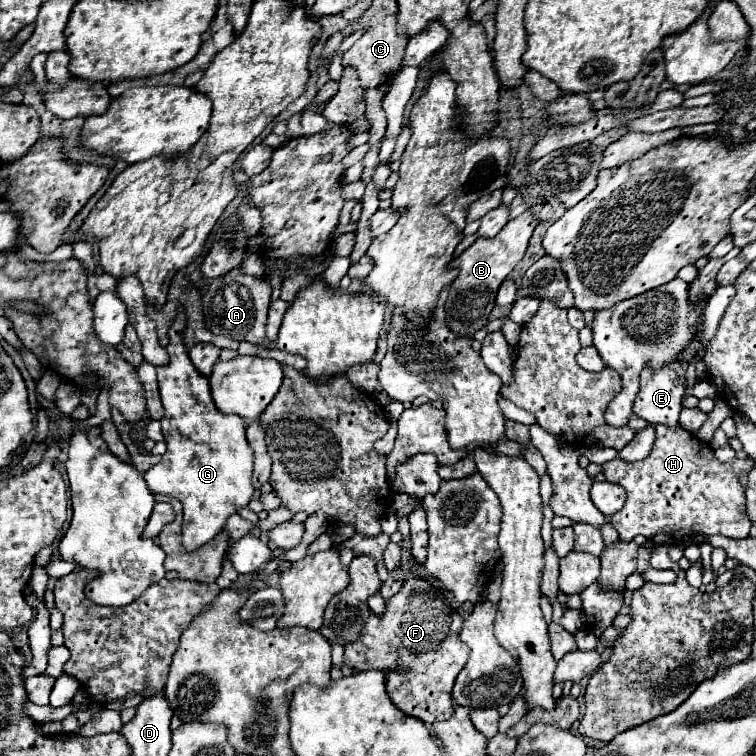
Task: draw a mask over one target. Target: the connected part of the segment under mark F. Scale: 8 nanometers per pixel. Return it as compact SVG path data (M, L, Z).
M408 574L402 590L398 594L394 594L386 604L388 604L386 614L382 618L372 614L362 630L362 636L354 644L346 646L346 652L344 652L346 666L350 666L356 672L386 670L386 692L392 700L392 704L396 708L400 708L404 714L414 716L426 724L448 718L452 714L452 706L454 706L452 686L454 686L458 672L466 664L468 652L470 652L466 648L466 644L462 644L458 638L460 628L462 628L458 610L452 608L452 604L444 598L440 588L432 586L418 574Z

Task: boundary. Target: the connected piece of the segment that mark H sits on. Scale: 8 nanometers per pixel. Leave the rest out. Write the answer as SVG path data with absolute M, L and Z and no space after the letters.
M662 424L656 426L656 442L646 460L640 462L624 462L620 458L614 458L602 466L602 472L608 482L618 484L626 490L628 500L620 512L616 512L610 518L610 524L618 530L622 542L630 542L636 534L646 536L654 544L676 544L688 536L704 534L714 536L722 534L726 538L742 538L748 536L752 522L744 516L746 510L746 492L740 484L740 478L748 474L754 468L754 462L750 458L746 460L732 460L728 464L720 464L714 458L714 450L700 442L692 432L684 430L682 426L666 428Z

